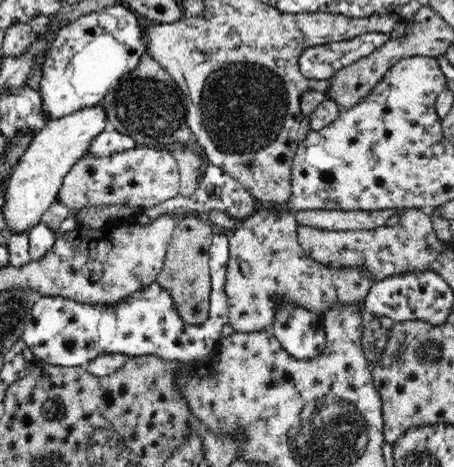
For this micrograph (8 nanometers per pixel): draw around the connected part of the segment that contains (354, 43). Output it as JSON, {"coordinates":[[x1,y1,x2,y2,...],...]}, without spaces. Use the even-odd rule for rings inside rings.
{"coordinates":[[364,33,343,41,304,48,298,56,299,71,308,80,329,80,341,68,378,50,388,33]]}

